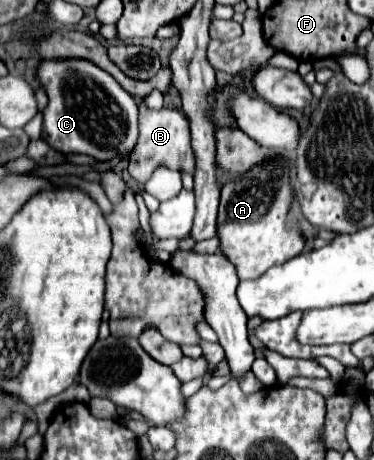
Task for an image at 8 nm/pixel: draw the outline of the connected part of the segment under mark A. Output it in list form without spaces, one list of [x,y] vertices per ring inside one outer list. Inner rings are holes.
[[[275,156],[275,158],[269,158],[269,160],[253,166],[251,170],[247,170],[241,176],[229,178],[221,188],[221,204],[219,204],[219,218],[217,218],[217,236],[221,240],[219,250],[235,264],[241,280],[259,278],[271,266],[285,264],[287,260],[301,254],[305,248],[305,238],[301,236],[301,232],[287,226],[289,210],[295,200],[295,188],[293,188],[295,178],[297,178],[295,170],[297,168],[295,168],[293,160],[289,160],[287,156]]]

